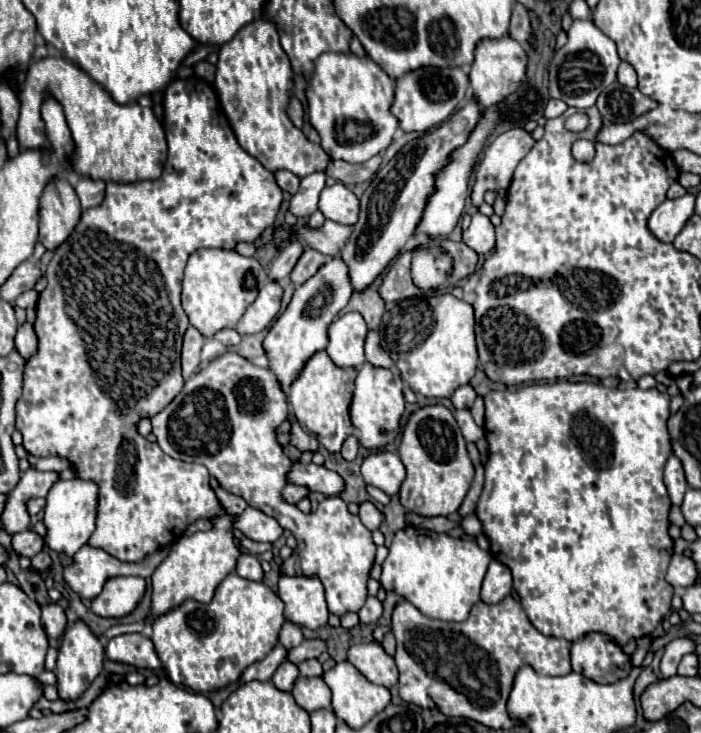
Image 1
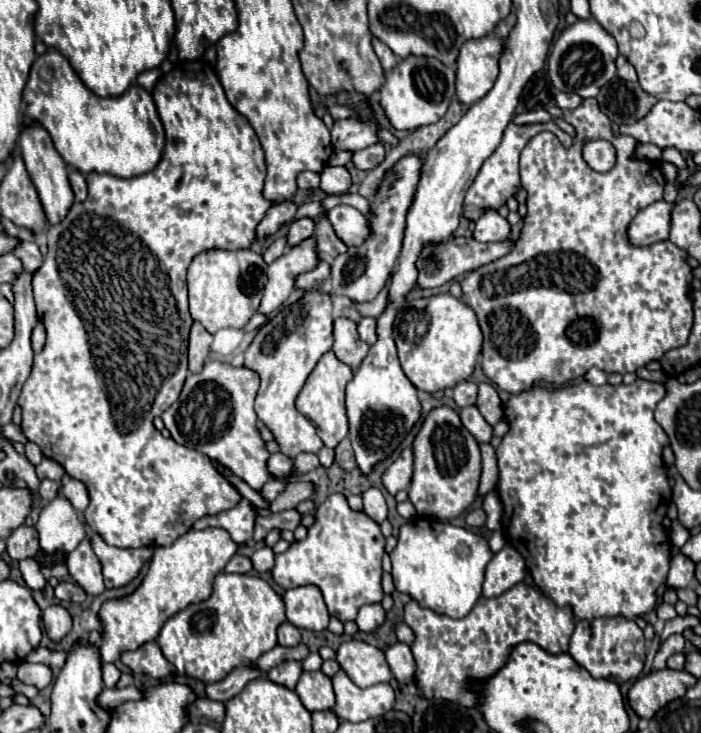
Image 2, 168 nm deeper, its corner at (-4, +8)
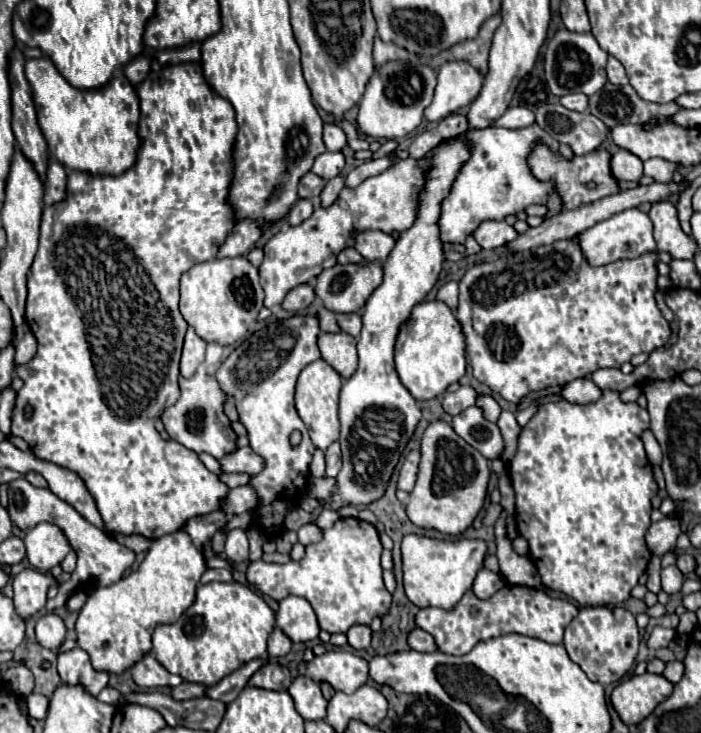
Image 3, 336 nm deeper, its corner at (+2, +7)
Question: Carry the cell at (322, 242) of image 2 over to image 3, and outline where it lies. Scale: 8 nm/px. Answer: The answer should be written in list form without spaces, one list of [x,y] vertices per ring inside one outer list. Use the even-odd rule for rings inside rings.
[[[345,248],[345,250],[339,254],[337,262],[339,262],[339,264],[359,264],[359,262],[363,262],[363,256],[361,256],[355,248]]]

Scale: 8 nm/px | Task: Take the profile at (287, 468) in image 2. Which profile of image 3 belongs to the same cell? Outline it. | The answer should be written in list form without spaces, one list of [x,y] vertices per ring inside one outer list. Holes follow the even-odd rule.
[[[249,446],[235,448],[227,458],[219,460],[221,472],[239,472],[239,474],[257,474],[263,470],[263,458],[257,456]]]

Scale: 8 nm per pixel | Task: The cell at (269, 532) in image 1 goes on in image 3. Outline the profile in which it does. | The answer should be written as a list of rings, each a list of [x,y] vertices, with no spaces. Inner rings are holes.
[[[229,530],[225,542],[225,554],[227,560],[231,560],[233,564],[241,564],[249,560],[249,542],[245,530]]]

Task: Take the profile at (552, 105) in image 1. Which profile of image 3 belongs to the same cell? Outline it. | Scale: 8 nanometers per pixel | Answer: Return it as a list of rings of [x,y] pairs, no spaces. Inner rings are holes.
[[[571,92],[567,96],[561,98],[561,104],[569,110],[575,110],[575,112],[585,112],[587,110],[587,104],[589,104],[589,98],[581,92]]]

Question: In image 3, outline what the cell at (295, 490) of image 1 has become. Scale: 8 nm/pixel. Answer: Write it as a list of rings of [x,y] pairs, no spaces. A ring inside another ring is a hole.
[[[237,486],[237,488],[229,488],[227,498],[223,498],[221,510],[235,516],[235,514],[255,510],[255,506],[257,506],[255,490],[251,486]]]

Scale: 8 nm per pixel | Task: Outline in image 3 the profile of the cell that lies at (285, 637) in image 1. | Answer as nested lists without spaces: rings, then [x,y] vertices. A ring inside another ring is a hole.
[[[275,628],[275,630],[269,634],[267,654],[273,656],[273,658],[279,658],[279,656],[285,656],[289,650],[291,650],[291,640],[289,640],[279,628]]]

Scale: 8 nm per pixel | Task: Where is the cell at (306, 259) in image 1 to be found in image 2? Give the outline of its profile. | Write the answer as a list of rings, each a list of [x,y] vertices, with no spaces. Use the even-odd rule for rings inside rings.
[[[319,259],[315,269],[311,269],[309,273],[301,273],[301,277],[297,277],[297,287],[301,287],[301,289],[313,289],[313,287],[321,285],[323,281],[327,281],[329,273],[331,273],[329,263],[325,259]]]

